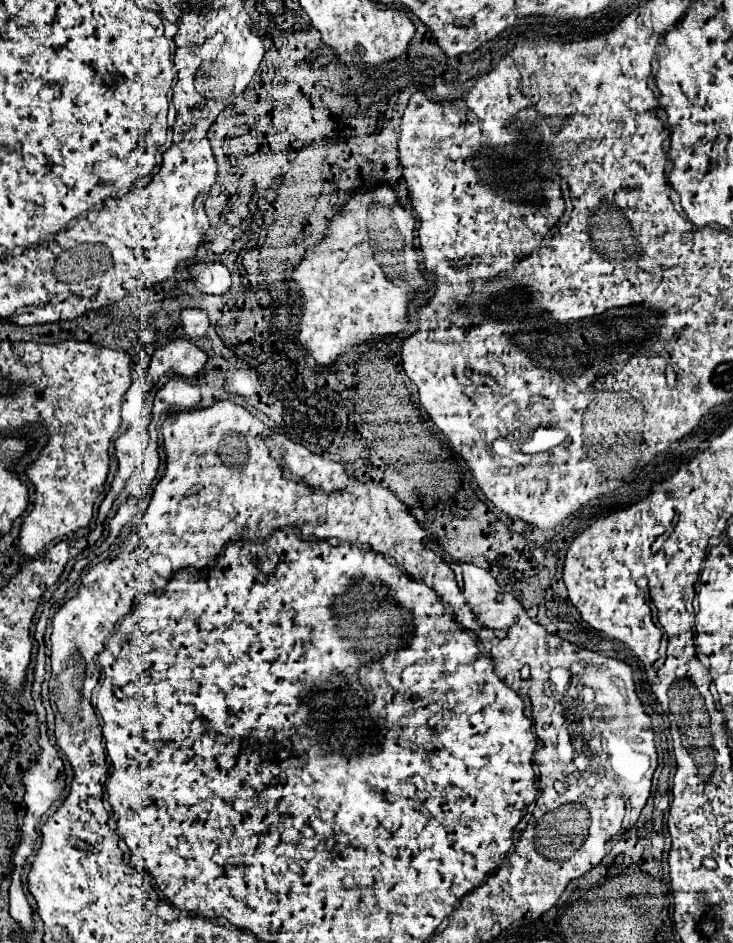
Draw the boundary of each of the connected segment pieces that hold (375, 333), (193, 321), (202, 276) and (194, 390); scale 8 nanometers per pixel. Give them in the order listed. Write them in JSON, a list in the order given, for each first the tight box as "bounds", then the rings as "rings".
[{"bounds":[292,186,418,366],"rings":[[[378,186],[374,192],[356,196],[344,204],[338,212],[326,238],[320,246],[310,248],[304,260],[294,268],[292,278],[300,286],[304,298],[304,316],[298,324],[298,340],[316,358],[318,366],[336,362],[336,356],[352,350],[354,346],[366,344],[382,334],[406,332],[406,306],[416,290],[416,268],[418,258],[414,250],[414,218],[400,204],[396,194],[388,186]]]},{"bounds":[182,308,208,338],"rings":[[[184,308],[182,310],[182,326],[186,330],[186,334],[190,338],[202,338],[206,336],[206,330],[208,330],[208,316],[206,312],[202,310],[196,310],[196,308]]]},{"bounds":[190,262,232,296],"rings":[[[200,262],[200,264],[192,264],[190,266],[190,274],[192,280],[196,284],[196,288],[204,294],[214,294],[214,296],[222,296],[228,292],[232,280],[230,280],[230,272],[220,264],[220,262]]]},{"bounds":[153,376,200,420],"rings":[[[176,376],[164,388],[158,390],[153,403],[153,420],[154,412],[167,413],[173,408],[196,408],[198,402],[200,402],[200,388]]]}]

